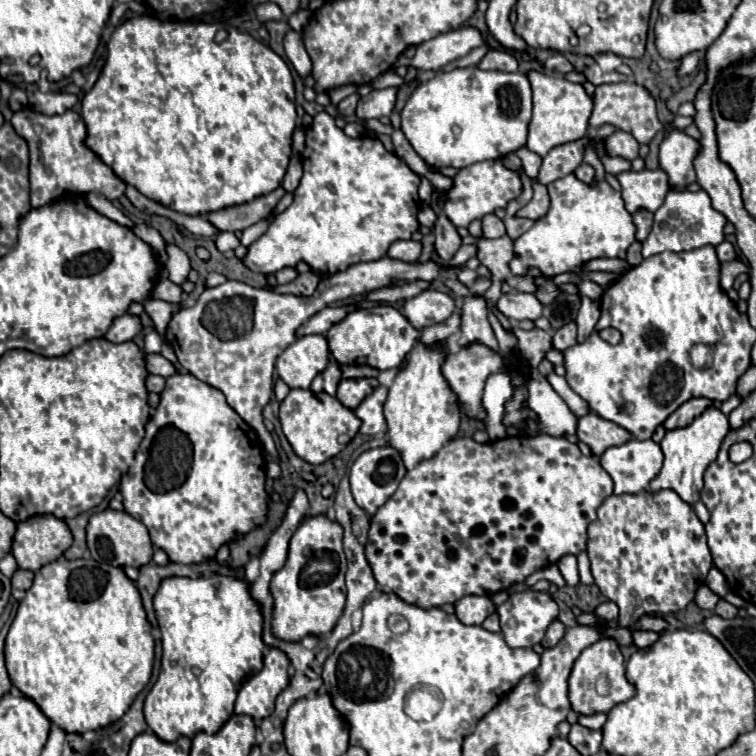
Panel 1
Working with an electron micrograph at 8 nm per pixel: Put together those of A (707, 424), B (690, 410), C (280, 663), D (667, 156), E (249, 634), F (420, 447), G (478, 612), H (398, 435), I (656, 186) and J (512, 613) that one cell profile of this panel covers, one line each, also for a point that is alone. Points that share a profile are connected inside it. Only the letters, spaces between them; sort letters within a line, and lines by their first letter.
A
B
C
D
E
F H
G
I
J

